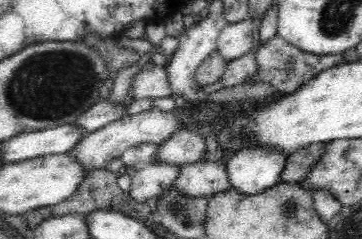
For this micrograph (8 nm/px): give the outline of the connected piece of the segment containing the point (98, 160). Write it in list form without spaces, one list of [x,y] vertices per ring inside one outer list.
[[[149,109],[146,112],[132,116],[125,113],[119,119],[105,125],[105,127],[93,133],[85,134],[65,154],[73,156],[86,172],[93,171],[93,169],[105,168],[111,159],[120,158],[121,154],[130,147],[142,143],[156,145],[163,143],[165,139],[169,139],[177,131],[177,117],[172,112],[166,113],[157,109]]]

